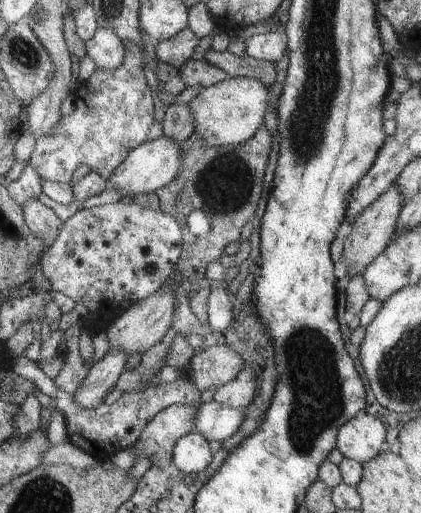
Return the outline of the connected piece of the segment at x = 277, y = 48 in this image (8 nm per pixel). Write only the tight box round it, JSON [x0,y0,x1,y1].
[245,31,287,63]

